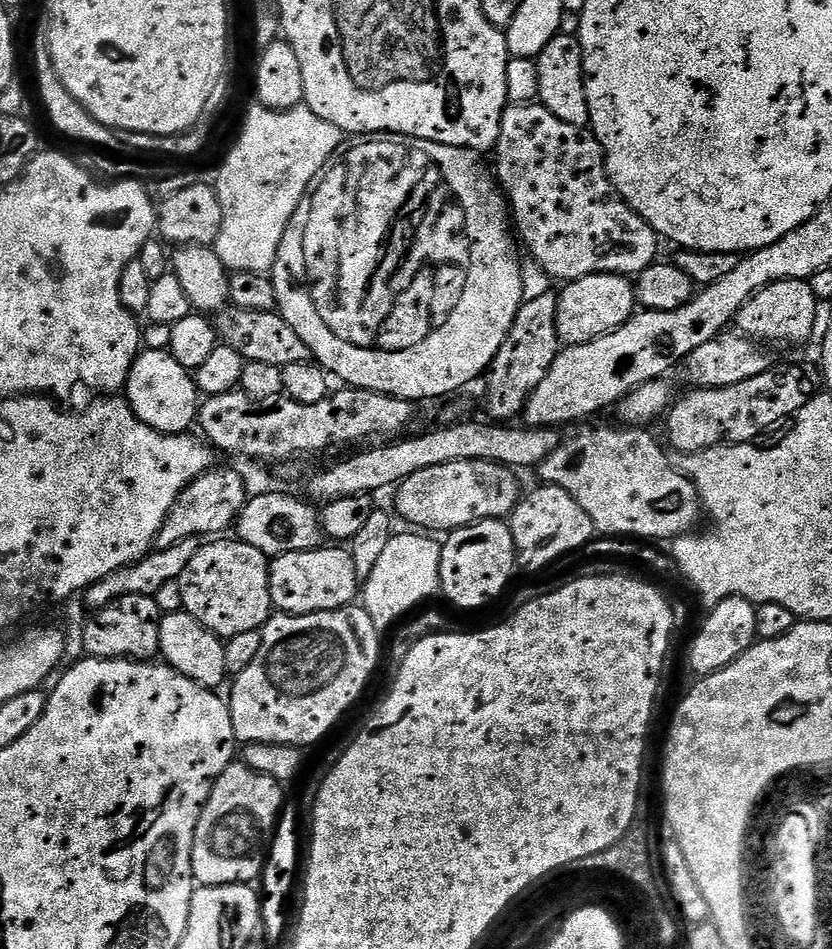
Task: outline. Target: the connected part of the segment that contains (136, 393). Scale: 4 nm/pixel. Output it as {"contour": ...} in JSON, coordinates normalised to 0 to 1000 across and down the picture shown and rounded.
{"contour":[[[201,369],[169,370],[154,395],[151,420],[166,442],[191,455],[221,457],[238,443],[238,414],[232,393],[220,388]]]}

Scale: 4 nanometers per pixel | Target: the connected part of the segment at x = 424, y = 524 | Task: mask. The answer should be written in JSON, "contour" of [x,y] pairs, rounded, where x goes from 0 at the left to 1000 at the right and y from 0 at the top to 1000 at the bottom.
{"contour":[[[578,485],[536,487],[536,491],[517,491],[517,495],[502,495],[502,499],[493,499],[493,504],[488,504],[475,515],[475,543],[481,543],[490,551],[487,553],[514,563],[537,563],[550,556],[559,556],[563,552],[572,552],[576,548],[606,548],[614,545],[627,522],[627,513],[625,514],[624,508],[620,507],[620,502],[621,498],[614,493]]]}

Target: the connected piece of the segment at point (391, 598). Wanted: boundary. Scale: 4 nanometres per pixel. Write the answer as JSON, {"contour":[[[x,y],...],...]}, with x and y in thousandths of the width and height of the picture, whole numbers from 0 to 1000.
{"contour":[[[500,558],[486,560],[490,561],[477,560],[469,571],[464,571],[464,581],[454,587],[450,601],[445,601],[441,611],[435,615],[435,639],[454,664],[470,663],[496,643],[504,642],[508,632],[529,624],[530,570]]]}

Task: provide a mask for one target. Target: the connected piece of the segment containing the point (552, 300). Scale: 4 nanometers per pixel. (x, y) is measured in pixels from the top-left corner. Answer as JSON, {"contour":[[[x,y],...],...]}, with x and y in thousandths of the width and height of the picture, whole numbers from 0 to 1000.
{"contour":[[[667,307],[651,310],[651,314],[631,316],[618,335],[618,344],[613,344],[613,352],[608,352],[608,360],[603,360],[603,369],[594,373],[591,385],[581,397],[582,430],[587,433],[585,442],[591,445],[613,445],[618,438],[629,435],[637,415],[656,398],[661,386],[675,370],[671,356],[668,332],[671,331],[671,312]]]}

